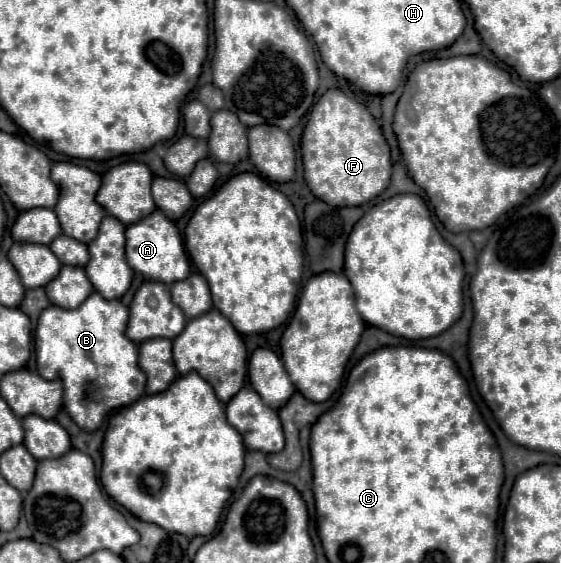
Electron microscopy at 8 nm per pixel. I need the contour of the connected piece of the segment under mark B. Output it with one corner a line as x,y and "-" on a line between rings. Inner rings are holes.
95,291
79,305
79,309
59,309
57,305
51,305
39,317
35,329
37,373
47,379
63,381
63,405
71,419
85,431
95,431
109,411
127,407
145,393
145,373
137,365
137,343
125,337
127,319
129,309
121,301
107,301

